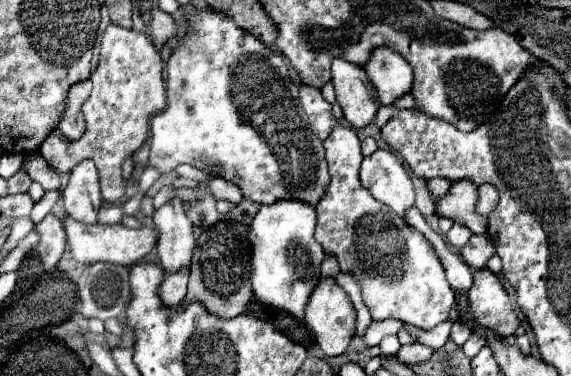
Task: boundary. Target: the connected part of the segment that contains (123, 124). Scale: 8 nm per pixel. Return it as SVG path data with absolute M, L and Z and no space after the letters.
M111 22L103 32L101 56L97 70L91 74L91 82L93 92L83 104L87 122L85 134L75 142L59 142L57 134L49 134L39 152L57 172L71 172L77 162L91 158L99 170L103 198L117 202L125 196L121 162L147 140L151 116L165 108L163 60L147 34Z

